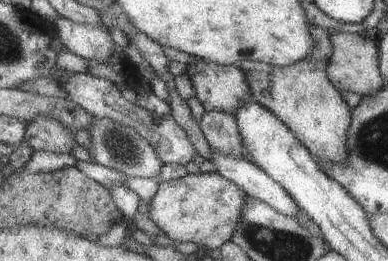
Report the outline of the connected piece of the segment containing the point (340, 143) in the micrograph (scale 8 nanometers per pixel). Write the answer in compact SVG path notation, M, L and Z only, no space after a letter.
M308 24L310 36L314 40L312 50L306 54L302 60L292 62L288 66L274 66L266 63L254 61L239 61L238 66L243 70L249 84L251 98L266 110L270 110L288 130L298 138L298 142L308 150L308 152L319 162L332 162L332 164L342 164L346 166L348 150L346 150L346 130L350 124L350 108L342 100L340 92L330 84L326 78L326 62L330 56L330 40L326 29Z

